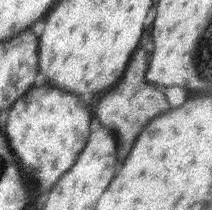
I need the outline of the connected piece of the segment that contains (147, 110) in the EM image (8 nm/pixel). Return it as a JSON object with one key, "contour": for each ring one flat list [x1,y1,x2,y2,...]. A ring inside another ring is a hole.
{"contour":[[141,45,134,51,133,59,130,60,120,81,104,93,98,103,96,117,100,119,101,126,113,130,117,136,117,163,121,165,125,157,129,155,137,135,143,131,147,123,155,117,167,113,171,108,165,98,164,85,153,85,147,83,145,76,148,70,149,55,141,48]]}

